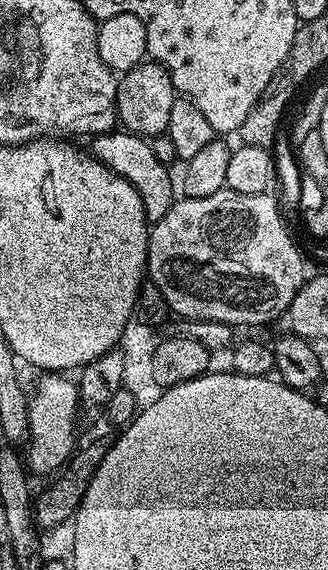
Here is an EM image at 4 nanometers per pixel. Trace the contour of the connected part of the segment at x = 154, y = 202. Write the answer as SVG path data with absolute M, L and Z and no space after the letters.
M114 130L92 137L91 144L93 144L91 154L96 160L103 162L108 168L115 170L115 174L127 178L127 182L131 182L131 186L135 186L135 190L143 202L145 219L149 221L150 225L160 222L163 214L167 214L167 210L171 210L171 206L175 203L175 195L173 196L175 176L169 173L170 165L159 162L159 158L155 158L152 143L146 137L137 136L133 132Z

